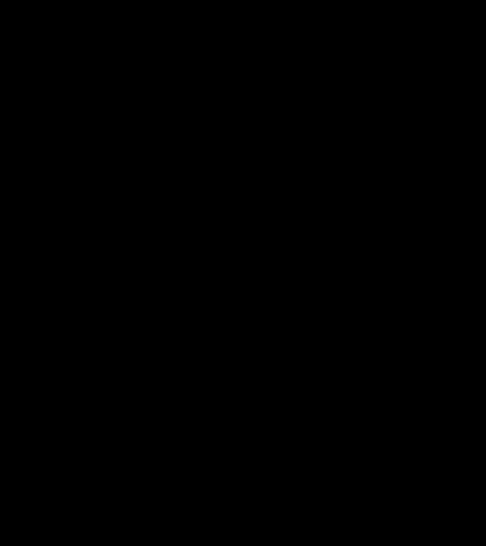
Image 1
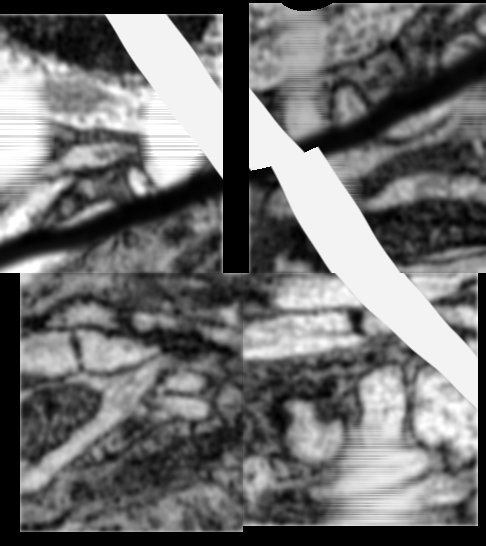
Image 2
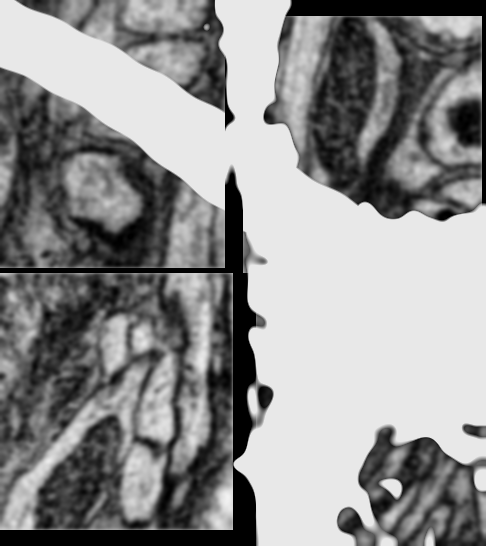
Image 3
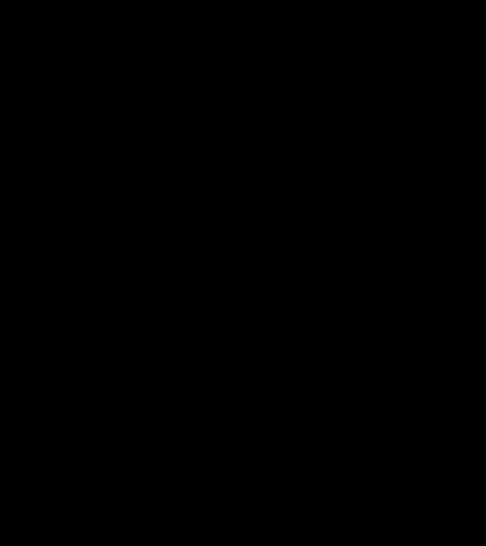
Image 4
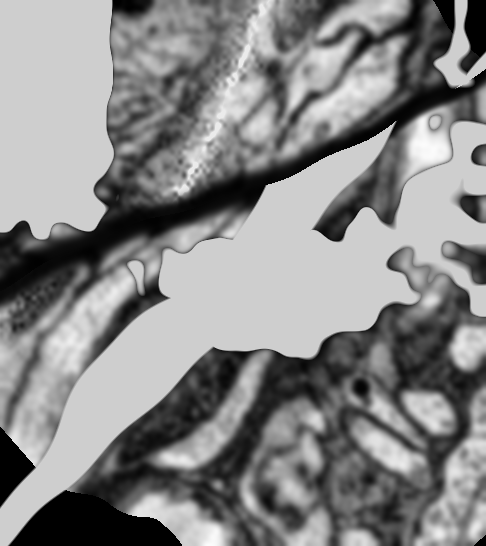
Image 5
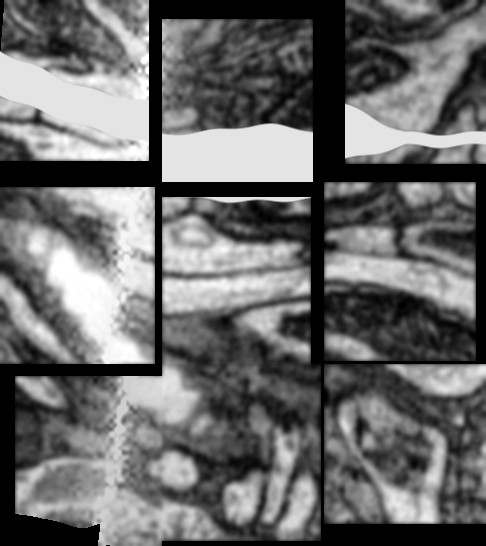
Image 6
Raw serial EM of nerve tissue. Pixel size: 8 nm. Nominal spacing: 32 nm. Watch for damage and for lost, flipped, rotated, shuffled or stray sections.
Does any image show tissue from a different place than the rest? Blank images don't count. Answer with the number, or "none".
none

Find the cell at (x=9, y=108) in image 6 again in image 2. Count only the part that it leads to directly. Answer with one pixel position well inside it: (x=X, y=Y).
(x=43, y=353)

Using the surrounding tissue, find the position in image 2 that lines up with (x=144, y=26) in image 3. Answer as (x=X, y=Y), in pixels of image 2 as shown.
(x=421, y=418)

